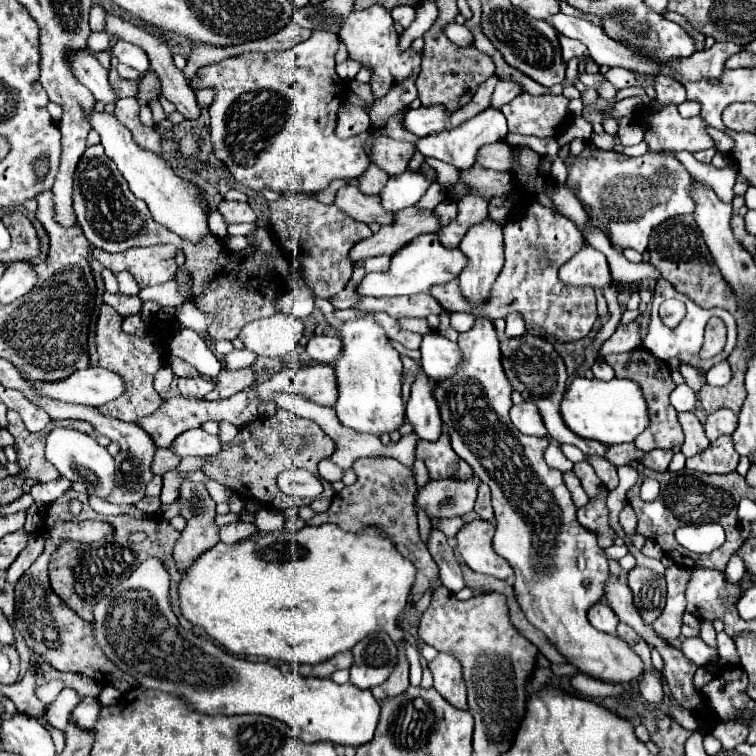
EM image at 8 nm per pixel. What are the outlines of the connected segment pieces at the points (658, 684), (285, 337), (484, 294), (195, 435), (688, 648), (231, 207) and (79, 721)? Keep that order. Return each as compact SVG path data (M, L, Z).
M648 671L642 675L640 679L640 695L646 703L650 705L660 705L664 699L664 691L662 691L662 673L660 671Z
M272 315L266 319L256 319L248 323L238 339L244 343L246 349L256 353L258 357L280 359L296 351L302 339L304 325L300 319L290 315Z
M482 221L480 225L470 227L470 231L464 235L464 239L462 239L462 243L460 243L460 249L462 249L462 253L470 259L470 263L466 265L466 271L462 271L462 275L458 277L462 295L466 297L468 303L472 303L472 305L482 305L482 303L486 303L486 299L490 299L492 285L494 285L496 277L500 275L500 269L502 269L502 265L504 265L502 227L498 227L496 223L486 223L486 221Z
M190 429L184 431L182 435L178 435L174 439L174 451L180 457L188 457L188 455L200 455L200 457L212 457L218 455L222 449L222 443L218 439L218 435L210 435L202 429Z
M688 637L688 639L682 639L682 653L694 661L698 667L708 667L712 663L714 657L718 657L718 649L716 647L710 647L706 645L700 637Z
M222 199L218 205L218 211L222 213L226 225L230 223L254 223L256 213L248 203L238 203L238 201L226 201Z
M84 697L72 711L70 721L82 731L92 731L98 719L98 711L100 711L100 703L94 697Z

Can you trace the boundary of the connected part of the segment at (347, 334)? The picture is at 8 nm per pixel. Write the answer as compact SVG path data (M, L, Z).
M372 315L346 321L338 331L344 337L342 357L338 357L334 365L338 385L338 401L334 409L340 423L348 429L376 437L398 431L406 419L402 401L402 361L398 351L390 345L384 329L372 319Z

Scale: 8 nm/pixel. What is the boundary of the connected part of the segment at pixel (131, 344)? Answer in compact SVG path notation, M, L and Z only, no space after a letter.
M110 305L100 307L100 315L96 321L96 335L94 335L94 343L96 343L96 351L98 351L98 365L108 371L118 373L126 383L126 391L118 399L114 399L106 405L100 405L98 411L102 415L110 415L120 421L136 422L136 419L142 419L142 417L154 413L163 402L152 385L152 379L154 379L156 371L162 367L162 363L168 363L166 361L168 349L164 345L164 339L172 333L172 327L168 323L156 321L156 325L152 329L148 329L148 333L144 337L138 337L138 335L124 333L121 327L122 321L123 317Z

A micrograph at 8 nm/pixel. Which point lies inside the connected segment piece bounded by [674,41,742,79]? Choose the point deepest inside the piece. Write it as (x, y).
(708, 63)

